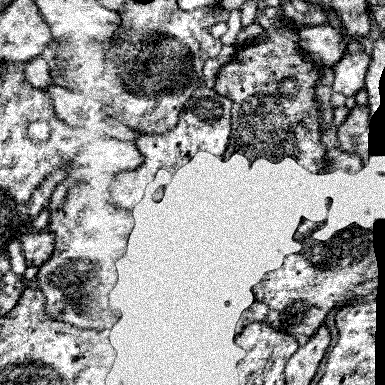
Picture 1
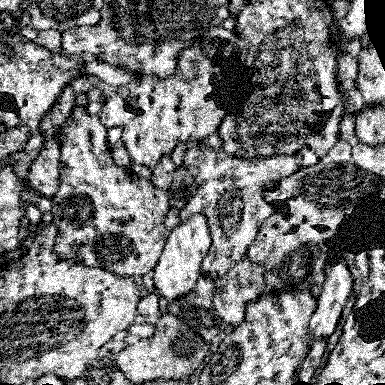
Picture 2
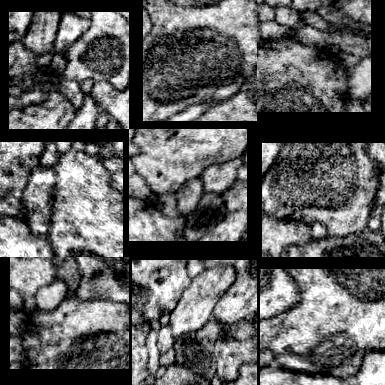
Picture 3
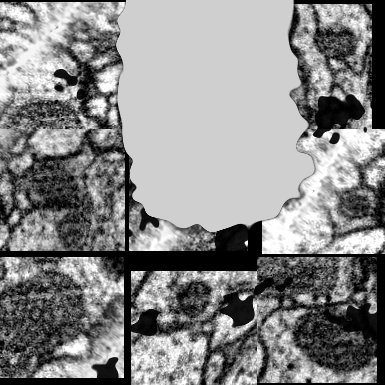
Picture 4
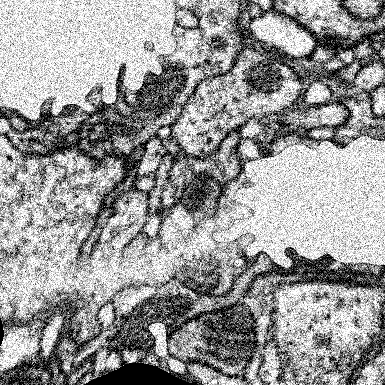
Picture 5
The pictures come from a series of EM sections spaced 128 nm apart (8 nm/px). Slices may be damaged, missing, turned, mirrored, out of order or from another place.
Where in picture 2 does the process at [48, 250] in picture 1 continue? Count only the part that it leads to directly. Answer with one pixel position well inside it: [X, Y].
[45, 176]

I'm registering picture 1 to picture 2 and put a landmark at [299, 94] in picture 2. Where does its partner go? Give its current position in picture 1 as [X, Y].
[282, 142]

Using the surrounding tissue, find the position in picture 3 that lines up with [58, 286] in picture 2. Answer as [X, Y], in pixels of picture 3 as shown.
[98, 325]

